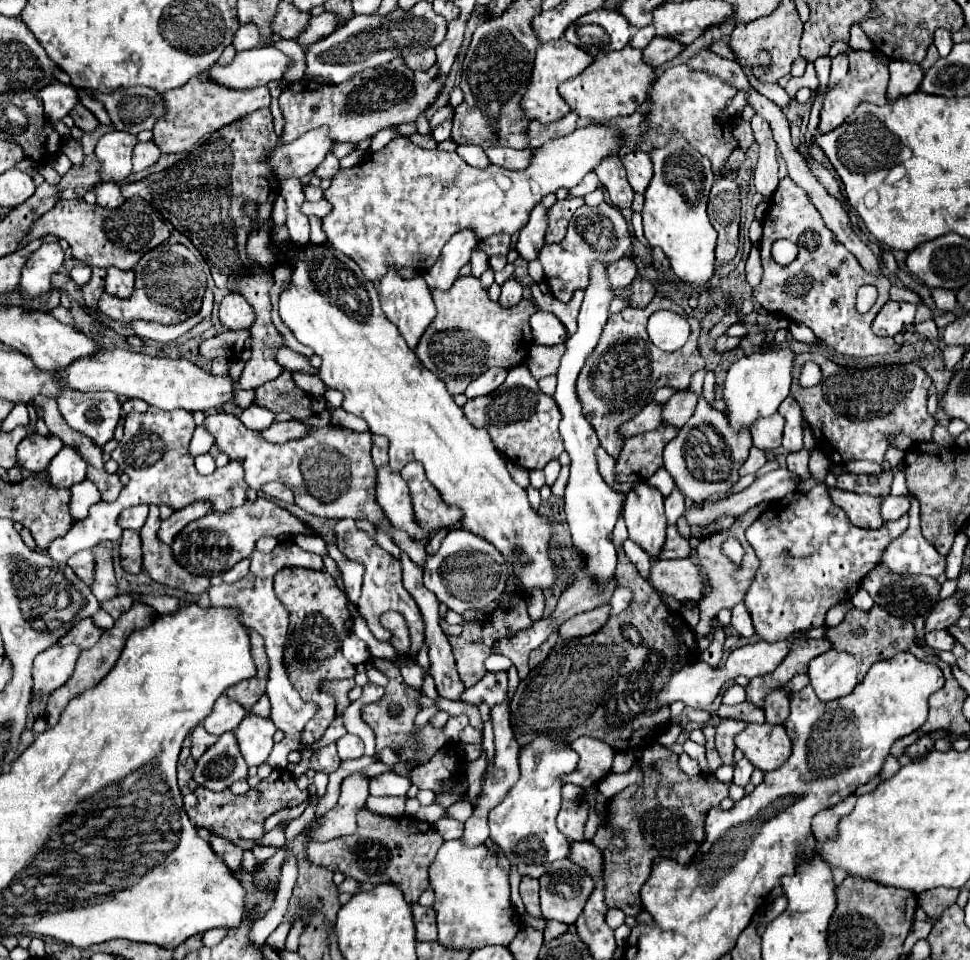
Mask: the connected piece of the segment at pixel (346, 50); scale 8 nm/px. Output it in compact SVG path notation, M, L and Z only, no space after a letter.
M420 1L408 11L396 9L386 17L352 15L346 25L338 27L332 35L306 49L306 75L324 83L342 83L348 81L352 75L368 67L388 63L394 57L406 57L412 53L420 53L428 47L436 47L444 41L444 35L446 19L434 13L432 3L428 1Z

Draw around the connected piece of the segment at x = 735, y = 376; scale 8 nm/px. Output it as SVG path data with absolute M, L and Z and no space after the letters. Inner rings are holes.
M776 349L746 355L728 369L722 399L726 403L726 419L730 427L734 427L734 431L750 429L756 419L770 417L778 411L778 405L788 397L790 391L792 359L794 353L790 349Z

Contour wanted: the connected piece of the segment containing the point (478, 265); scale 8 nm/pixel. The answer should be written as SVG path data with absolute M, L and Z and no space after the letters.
M474 249L474 251L472 251L472 261L470 261L470 265L472 265L474 277L480 277L486 269L490 269L490 265L488 265L488 255L486 255L484 251L480 251L480 249Z

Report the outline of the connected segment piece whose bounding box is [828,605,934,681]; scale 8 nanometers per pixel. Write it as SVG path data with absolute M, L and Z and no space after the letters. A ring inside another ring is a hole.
M876 605L870 611L862 611L858 607L852 607L848 611L848 615L844 617L844 621L828 633L828 641L834 645L834 649L850 651L856 657L856 661L858 661L858 681L862 681L866 677L868 667L872 667L876 661L892 659L894 655L898 655L902 651L910 651L916 659L922 659L922 661L932 661L934 659L934 657L926 655L922 645L914 645L916 643L916 633L914 633L912 621L898 619L898 617L890 615L886 609L876 607ZM856 627L864 627L866 633L862 637L854 637L852 631Z

